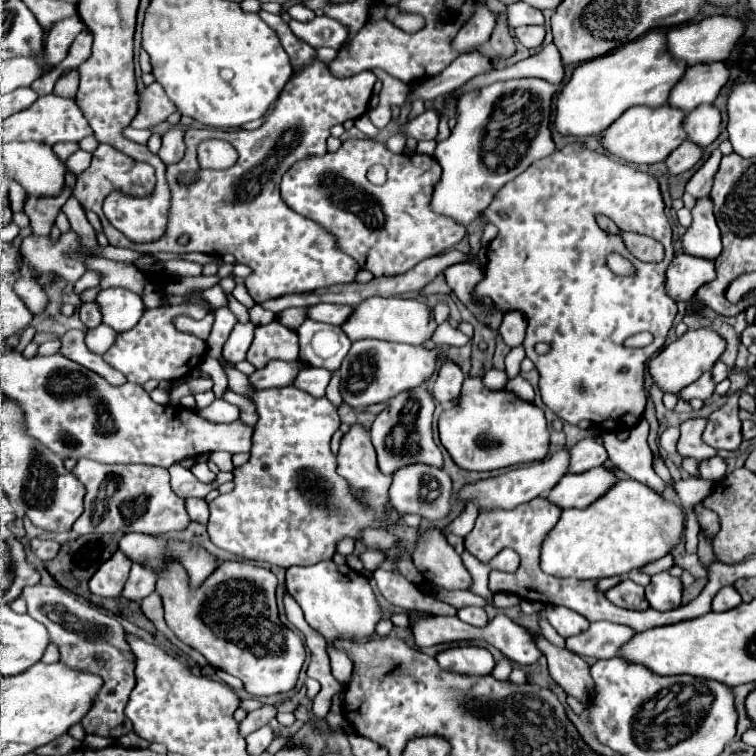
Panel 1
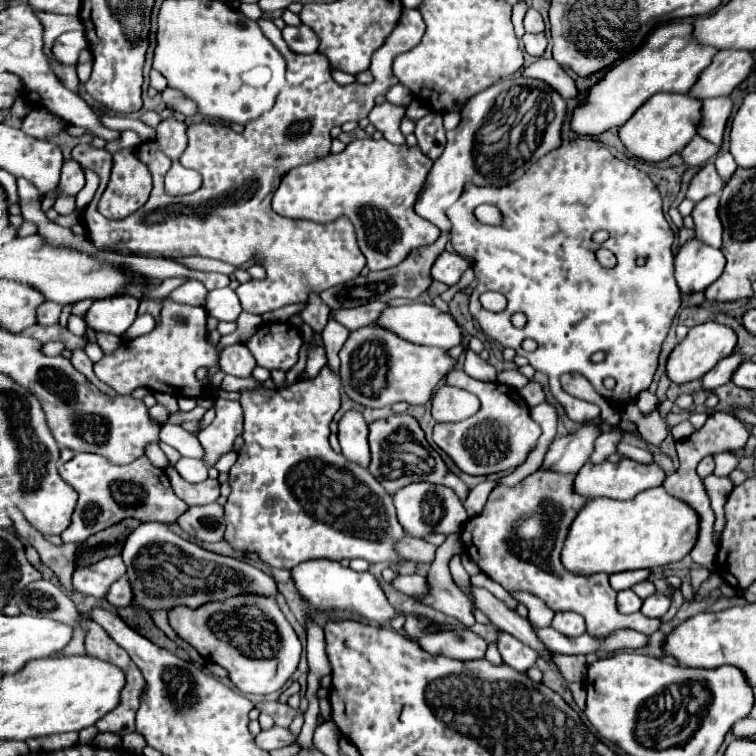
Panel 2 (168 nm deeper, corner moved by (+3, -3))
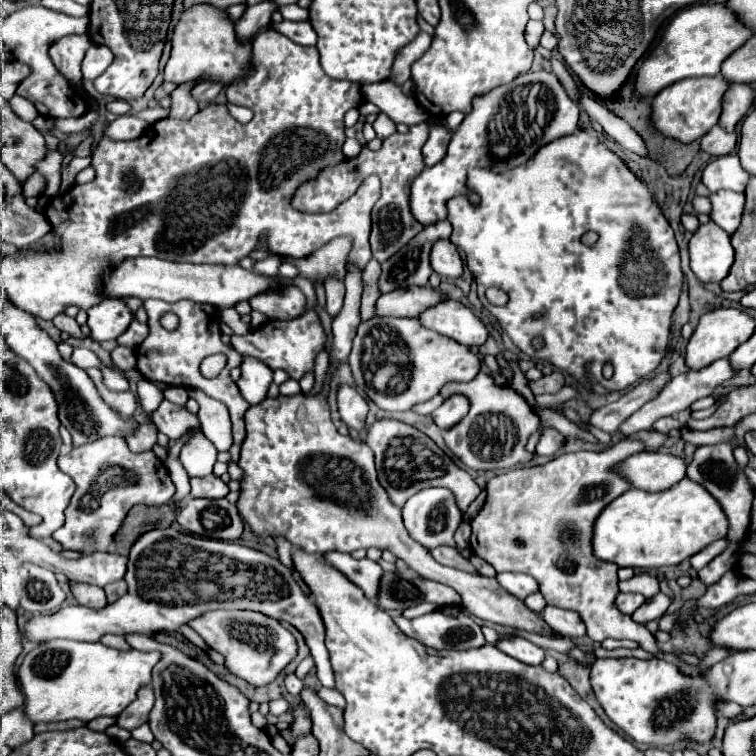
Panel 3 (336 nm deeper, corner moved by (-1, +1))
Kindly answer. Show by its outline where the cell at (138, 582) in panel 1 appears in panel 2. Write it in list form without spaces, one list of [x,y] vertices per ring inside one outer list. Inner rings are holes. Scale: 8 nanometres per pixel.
[[[122,576],[120,580],[116,580],[108,594],[106,594],[106,602],[112,606],[112,608],[124,608],[124,606],[130,606],[132,602],[132,588],[130,588],[130,582],[126,576]]]

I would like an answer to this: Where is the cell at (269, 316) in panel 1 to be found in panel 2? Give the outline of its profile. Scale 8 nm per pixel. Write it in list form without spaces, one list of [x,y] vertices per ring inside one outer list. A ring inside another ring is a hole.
[[[222,288],[222,290],[208,292],[206,310],[210,316],[214,316],[218,320],[234,322],[240,316],[242,306],[240,306],[240,300],[232,288]]]

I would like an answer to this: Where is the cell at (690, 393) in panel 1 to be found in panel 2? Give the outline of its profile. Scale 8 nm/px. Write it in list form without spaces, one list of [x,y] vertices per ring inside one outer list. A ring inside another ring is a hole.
[[[732,352],[730,356],[722,358],[708,374],[704,374],[704,378],[702,378],[704,388],[706,388],[706,390],[714,390],[714,388],[718,388],[718,386],[722,386],[722,384],[728,384],[730,378],[732,378],[732,374],[734,374],[734,370],[736,370],[742,362],[744,362],[744,356],[738,354],[738,352]]]

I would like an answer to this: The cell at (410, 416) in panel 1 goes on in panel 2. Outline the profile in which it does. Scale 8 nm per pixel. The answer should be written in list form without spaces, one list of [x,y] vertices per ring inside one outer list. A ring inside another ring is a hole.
[[[396,414],[384,420],[372,422],[368,442],[370,442],[368,470],[390,496],[394,496],[402,486],[408,486],[412,482],[432,482],[432,484],[442,484],[452,488],[460,500],[466,500],[470,492],[468,486],[446,468],[440,454],[426,442],[422,428],[410,414]]]

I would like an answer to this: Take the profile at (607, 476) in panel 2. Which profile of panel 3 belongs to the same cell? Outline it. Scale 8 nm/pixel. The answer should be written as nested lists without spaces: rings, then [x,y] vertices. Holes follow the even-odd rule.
[[[638,452],[618,462],[612,472],[638,490],[658,492],[674,486],[686,476],[686,462],[672,454]]]

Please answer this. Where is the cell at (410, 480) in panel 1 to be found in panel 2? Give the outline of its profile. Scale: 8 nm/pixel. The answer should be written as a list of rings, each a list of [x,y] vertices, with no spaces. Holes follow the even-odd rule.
[[[416,482],[408,484],[402,490],[394,494],[394,506],[398,510],[398,522],[406,530],[406,534],[414,538],[426,538],[428,534],[454,534],[462,532],[462,526],[468,520],[468,514],[460,502],[460,498],[454,494],[454,490],[446,486],[436,486],[428,482]]]

